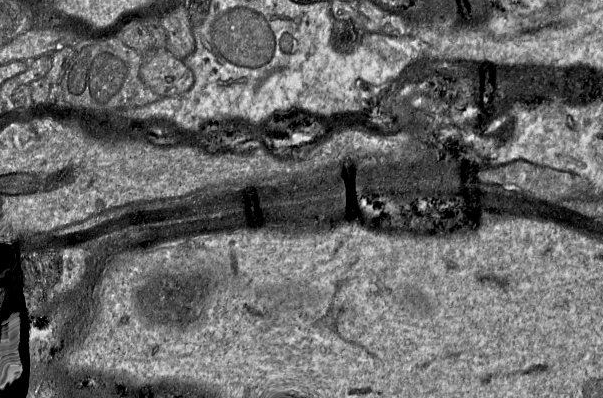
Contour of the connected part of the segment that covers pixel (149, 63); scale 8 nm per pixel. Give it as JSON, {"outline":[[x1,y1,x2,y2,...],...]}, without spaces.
{"outline":[[166,49,151,50,144,54,140,78,161,98,186,93,194,84,193,72,183,60,175,58]]}

